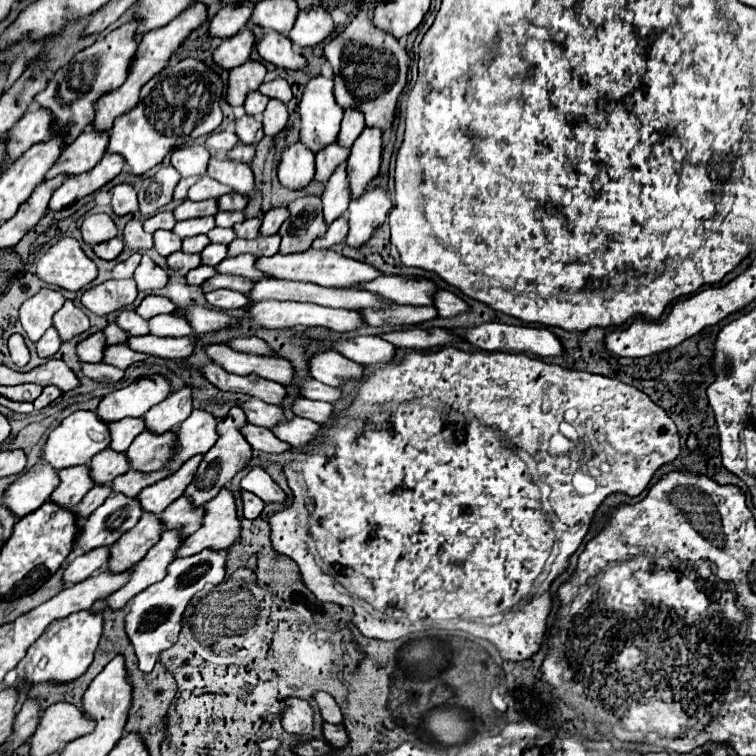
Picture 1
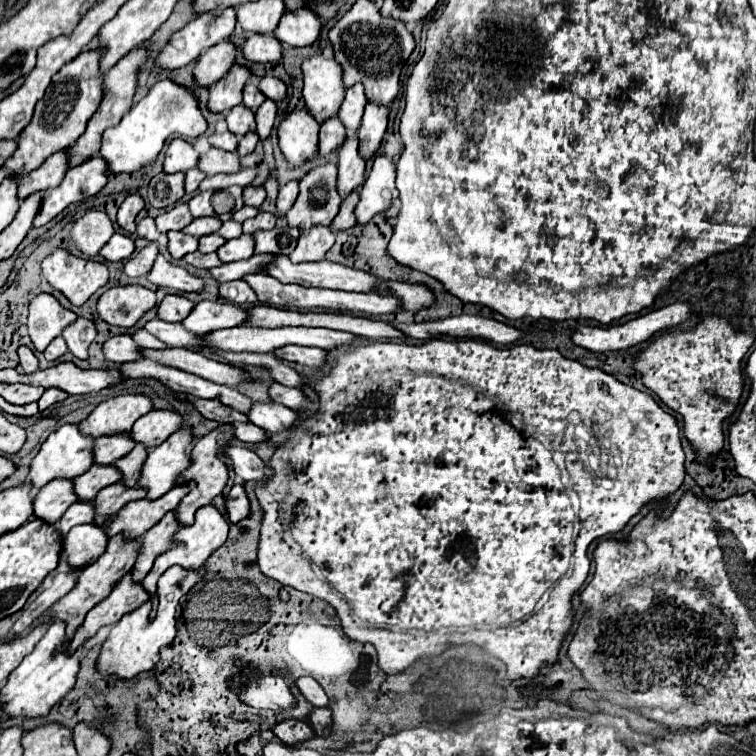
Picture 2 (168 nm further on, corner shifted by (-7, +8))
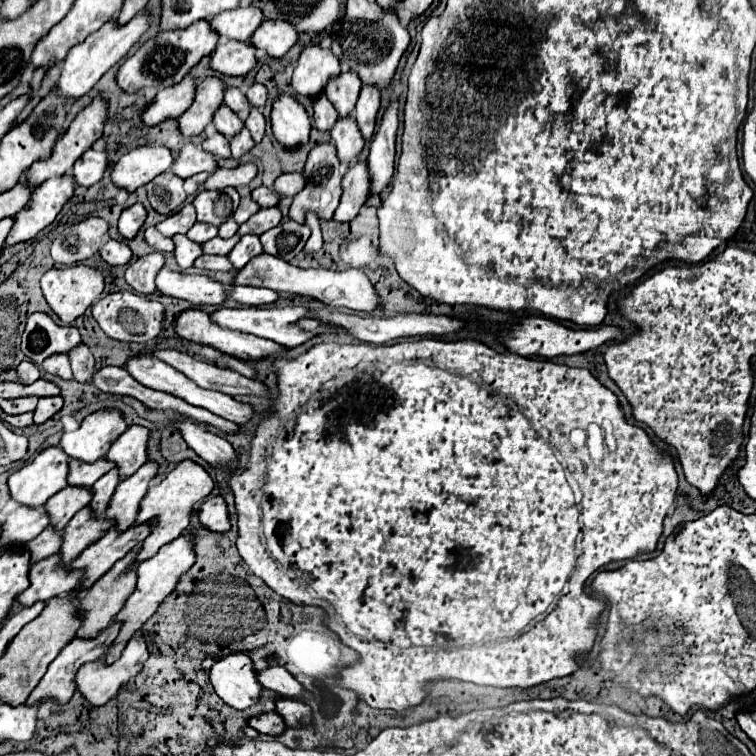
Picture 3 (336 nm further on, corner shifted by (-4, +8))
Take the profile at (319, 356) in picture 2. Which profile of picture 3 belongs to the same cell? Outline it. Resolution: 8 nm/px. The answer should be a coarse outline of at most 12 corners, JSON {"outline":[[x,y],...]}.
{"outline":[[184,311],[176,333],[238,359],[282,351],[262,337],[218,327],[204,311]]}

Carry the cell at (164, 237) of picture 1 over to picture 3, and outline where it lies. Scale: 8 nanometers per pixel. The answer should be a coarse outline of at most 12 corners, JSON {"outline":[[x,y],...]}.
{"outline":[[186,235],[174,237],[174,257],[180,269],[192,267],[202,245]]}

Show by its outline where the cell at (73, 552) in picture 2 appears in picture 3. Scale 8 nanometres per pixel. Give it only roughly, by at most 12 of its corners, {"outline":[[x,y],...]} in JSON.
{"outline":[[52,555],[32,565],[30,587],[16,601],[30,607],[64,597],[76,587],[76,573],[58,567]]}

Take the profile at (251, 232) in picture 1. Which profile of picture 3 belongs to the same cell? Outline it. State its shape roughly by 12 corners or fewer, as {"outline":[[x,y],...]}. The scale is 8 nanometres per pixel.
{"outline":[[278,207],[260,209],[240,225],[238,235],[262,235],[280,225]]}

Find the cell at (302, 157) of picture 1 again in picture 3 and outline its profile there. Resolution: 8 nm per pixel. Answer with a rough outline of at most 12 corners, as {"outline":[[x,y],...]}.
{"outline":[[292,95],[272,103],[272,131],[280,145],[308,143],[310,119]]}

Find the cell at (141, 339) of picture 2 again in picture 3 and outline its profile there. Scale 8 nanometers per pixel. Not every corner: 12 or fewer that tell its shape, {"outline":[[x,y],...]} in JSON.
{"outline":[[158,351],[202,389],[268,395],[264,383],[188,353]]}

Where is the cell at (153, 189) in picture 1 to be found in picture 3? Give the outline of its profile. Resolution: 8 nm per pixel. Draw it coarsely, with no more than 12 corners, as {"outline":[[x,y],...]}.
{"outline":[[170,171],[146,185],[152,209],[172,215],[186,199]]}

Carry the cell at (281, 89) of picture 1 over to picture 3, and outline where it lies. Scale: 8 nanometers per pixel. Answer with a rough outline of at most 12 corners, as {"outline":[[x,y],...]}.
{"outline":[[260,83],[248,87],[246,99],[258,109],[266,103],[266,87]]}

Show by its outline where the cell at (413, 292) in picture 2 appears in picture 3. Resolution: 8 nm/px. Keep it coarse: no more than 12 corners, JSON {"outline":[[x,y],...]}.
{"outline":[[268,253],[236,285],[268,287],[352,311],[376,309],[360,269],[300,269]]}

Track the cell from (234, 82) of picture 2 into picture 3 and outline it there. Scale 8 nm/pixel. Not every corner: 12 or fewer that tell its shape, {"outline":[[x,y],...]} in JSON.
{"outline":[[218,77],[196,83],[194,103],[180,115],[186,137],[200,135],[222,105]]}

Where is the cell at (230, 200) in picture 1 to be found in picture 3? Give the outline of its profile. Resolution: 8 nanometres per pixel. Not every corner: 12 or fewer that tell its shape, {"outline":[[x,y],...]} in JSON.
{"outline":[[258,187],[252,191],[252,199],[260,207],[274,207],[280,195],[274,189]]}

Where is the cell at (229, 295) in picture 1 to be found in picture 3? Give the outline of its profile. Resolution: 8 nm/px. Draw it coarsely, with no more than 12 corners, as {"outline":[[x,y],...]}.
{"outline":[[234,287],[242,305],[272,305],[278,293],[264,287]]}

